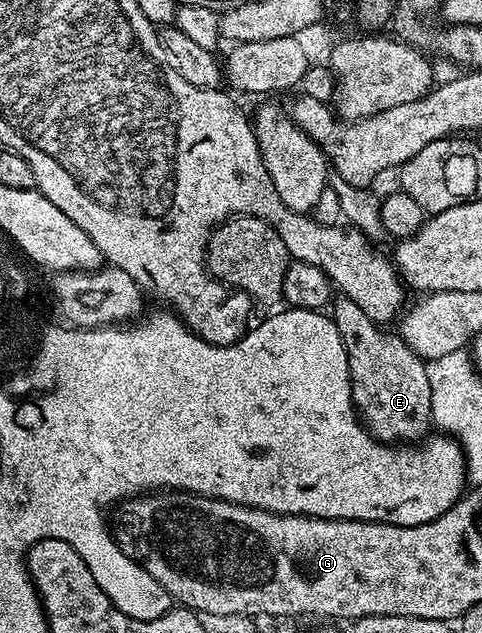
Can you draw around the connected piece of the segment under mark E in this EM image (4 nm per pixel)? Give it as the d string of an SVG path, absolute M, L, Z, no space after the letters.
M339 295L333 301L333 308L332 319L340 338L344 342L344 350L348 354L352 403L360 413L370 435L375 440L383 442L421 441L432 428L427 361L419 356L417 352L413 352L402 341L401 335L394 333L393 336L392 333L385 332L387 330L385 327L379 326L372 318L364 314L357 302L350 300L346 295Z

